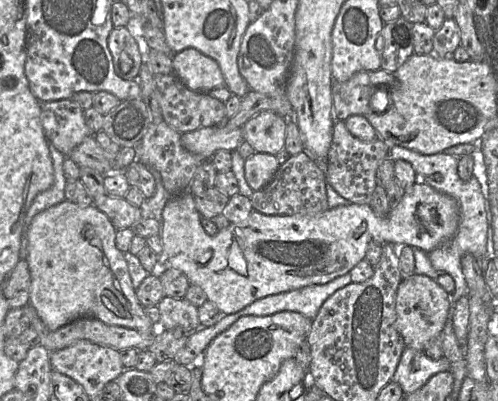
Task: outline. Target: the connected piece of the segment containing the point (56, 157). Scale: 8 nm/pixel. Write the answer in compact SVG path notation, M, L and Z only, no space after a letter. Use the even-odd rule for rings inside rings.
M50 142L49 151L54 170L54 182L49 189L39 193L31 203L23 225L23 227L28 227L28 229L34 216L41 211L66 200L65 186L67 180L63 172L63 162L66 156L59 152Z

